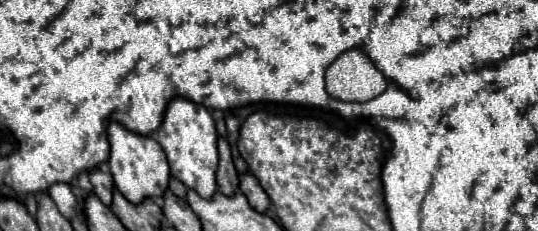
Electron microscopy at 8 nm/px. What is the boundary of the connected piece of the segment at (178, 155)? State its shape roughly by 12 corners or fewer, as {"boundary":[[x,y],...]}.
{"boundary":[[185,98],[153,138],[171,174],[201,198],[217,192],[217,130]]}

